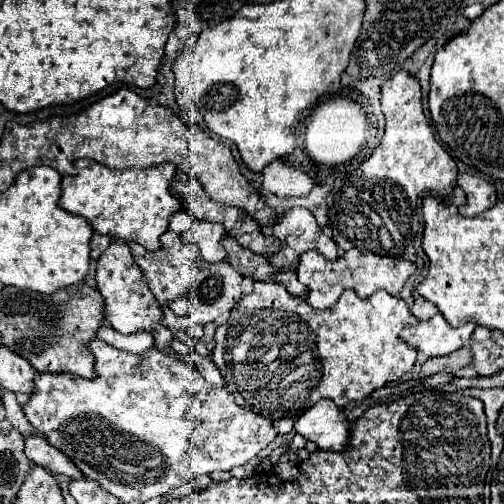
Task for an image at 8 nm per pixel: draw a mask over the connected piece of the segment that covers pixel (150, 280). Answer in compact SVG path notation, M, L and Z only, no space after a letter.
M167 230L161 236L161 250L157 250L157 252L147 252L137 242L129 242L129 248L131 248L135 264L141 268L143 276L147 278L147 284L149 284L149 288L155 294L155 298L157 298L159 304L169 304L175 298L185 296L191 290L193 282L197 280L197 258L199 258L199 250L193 244L185 242L181 234L175 234L175 232Z

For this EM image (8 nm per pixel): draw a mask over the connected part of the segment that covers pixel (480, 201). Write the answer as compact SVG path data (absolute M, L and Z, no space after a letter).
M459 174L457 184L463 188L467 196L467 204L459 206L461 216L479 216L483 210L495 204L495 186L479 176Z

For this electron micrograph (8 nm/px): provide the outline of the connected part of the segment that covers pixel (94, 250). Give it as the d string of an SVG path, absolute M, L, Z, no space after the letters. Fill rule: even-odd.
M95 234L93 238L91 238L91 258L93 260L97 260L103 252L105 252L105 248L111 244L111 238L109 236L101 236L101 234Z

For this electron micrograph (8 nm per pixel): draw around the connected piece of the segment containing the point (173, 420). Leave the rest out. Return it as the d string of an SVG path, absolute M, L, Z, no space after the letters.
M161 324L152 333L155 348L139 356L102 340L91 341L88 348L95 357L96 377L85 380L75 374L37 374L35 392L25 408L27 420L51 446L67 454L87 478L99 482L121 502L147 502L171 488L187 484L191 478L241 466L253 460L279 434L269 418L253 414L251 408L237 406L225 388L211 386L193 366L187 366L177 356L161 352L169 348L169 340L173 338L169 328Z

